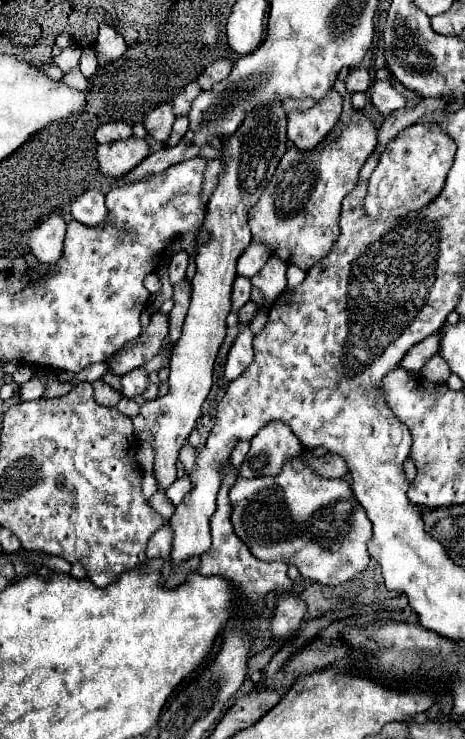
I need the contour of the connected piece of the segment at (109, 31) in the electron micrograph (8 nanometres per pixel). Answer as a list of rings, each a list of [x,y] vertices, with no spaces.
[[[103,24],[99,28],[99,36],[95,42],[95,52],[107,60],[117,60],[125,52],[123,34],[113,24]]]

